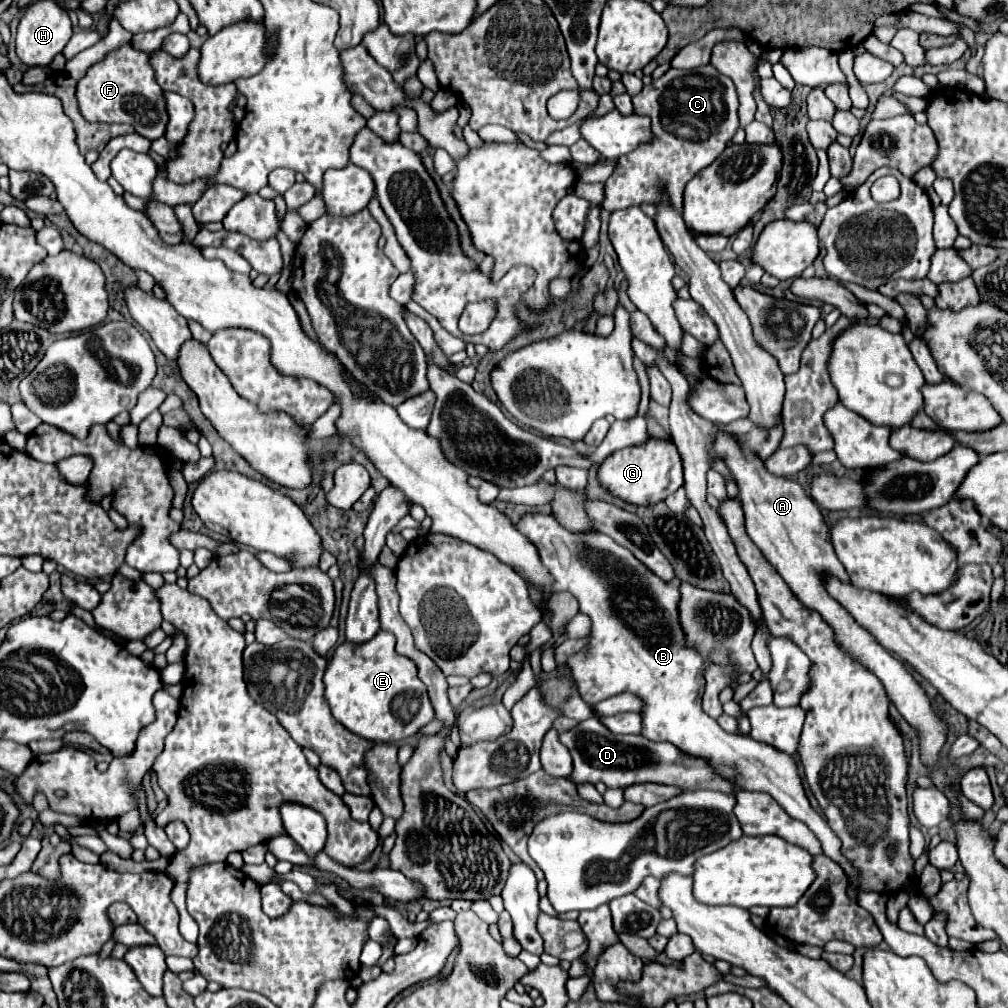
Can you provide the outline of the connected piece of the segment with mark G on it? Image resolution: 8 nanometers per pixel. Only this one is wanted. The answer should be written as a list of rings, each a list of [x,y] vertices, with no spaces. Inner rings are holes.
[[[649,438],[641,448],[623,448],[609,454],[599,464],[597,478],[607,492],[621,498],[623,502],[635,506],[651,506],[665,500],[683,484],[683,466],[675,444]]]

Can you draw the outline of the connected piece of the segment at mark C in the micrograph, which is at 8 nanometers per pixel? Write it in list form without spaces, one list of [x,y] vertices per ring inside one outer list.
[[[711,64],[693,70],[671,68],[659,80],[643,86],[643,90],[633,96],[633,106],[635,114],[651,118],[655,140],[619,158],[613,174],[605,182],[607,190],[603,208],[615,212],[641,202],[655,204],[657,182],[665,180],[673,206],[681,210],[685,184],[725,150],[739,128],[739,100],[735,84],[731,78],[719,74]]]

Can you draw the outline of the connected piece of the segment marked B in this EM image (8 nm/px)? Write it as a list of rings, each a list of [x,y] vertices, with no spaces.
[[[527,514],[517,522],[517,528],[537,546],[541,562],[555,576],[555,590],[571,592],[579,600],[579,610],[593,622],[589,646],[567,660],[581,698],[591,706],[619,692],[631,692],[643,698],[641,734],[645,738],[655,742],[665,740],[691,756],[707,758],[721,776],[735,778],[735,786],[741,790],[773,796],[789,816],[809,826],[821,840],[825,856],[839,862],[853,882],[857,882],[857,872],[839,852],[841,840],[811,808],[795,760],[773,746],[755,742],[751,736],[725,732],[717,720],[701,710],[705,660],[695,650],[685,648],[683,642],[677,620],[679,578],[661,582],[615,540],[599,532],[571,534],[551,514]]]

